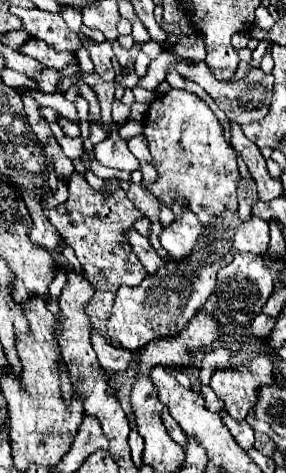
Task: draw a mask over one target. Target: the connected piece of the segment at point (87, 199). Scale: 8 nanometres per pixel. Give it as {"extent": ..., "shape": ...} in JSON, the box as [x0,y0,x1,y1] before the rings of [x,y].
{"extent":[45,171,147,319],"shape":[[[75,171],[69,179],[69,197],[65,203],[57,207],[45,209],[47,219],[59,231],[67,245],[75,251],[83,267],[83,277],[95,287],[95,295],[89,301],[89,317],[91,319],[109,319],[117,289],[121,285],[137,287],[147,277],[145,267],[133,253],[125,233],[133,227],[135,221],[143,217],[143,213],[127,199],[125,191],[119,187],[111,193],[95,191],[87,179]]]}

